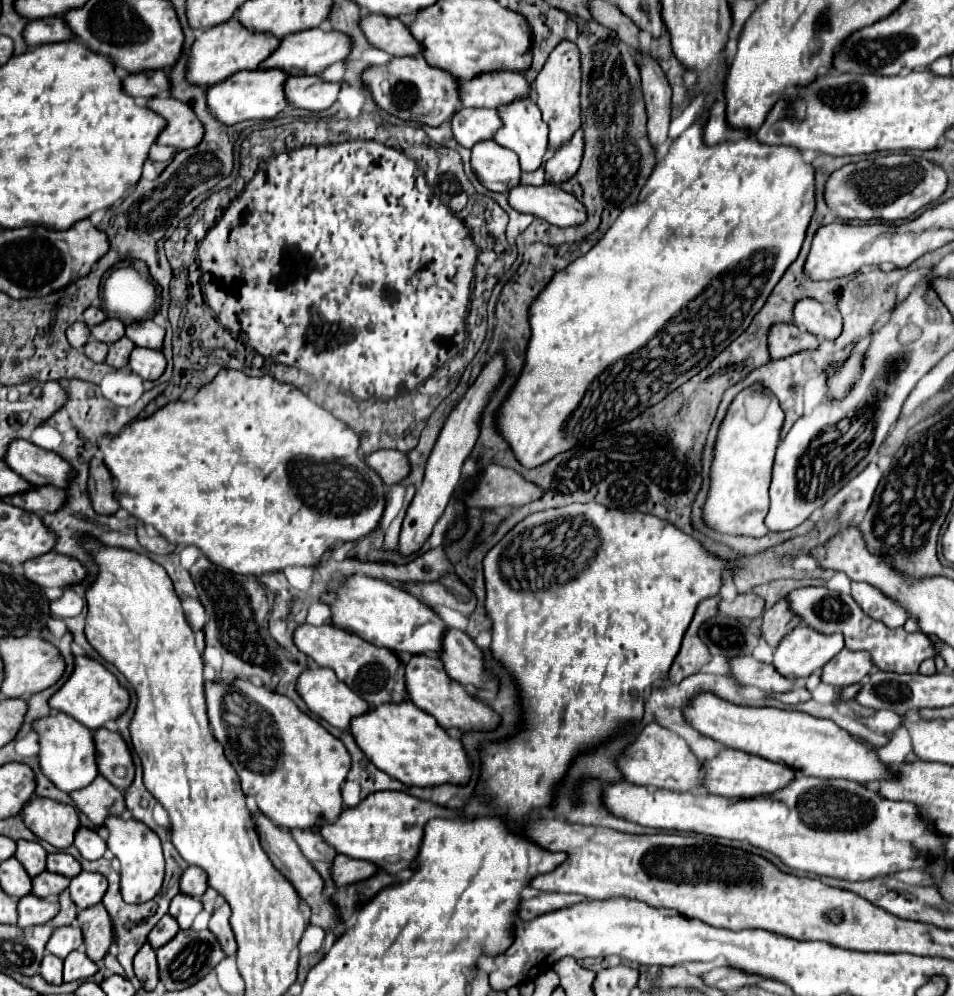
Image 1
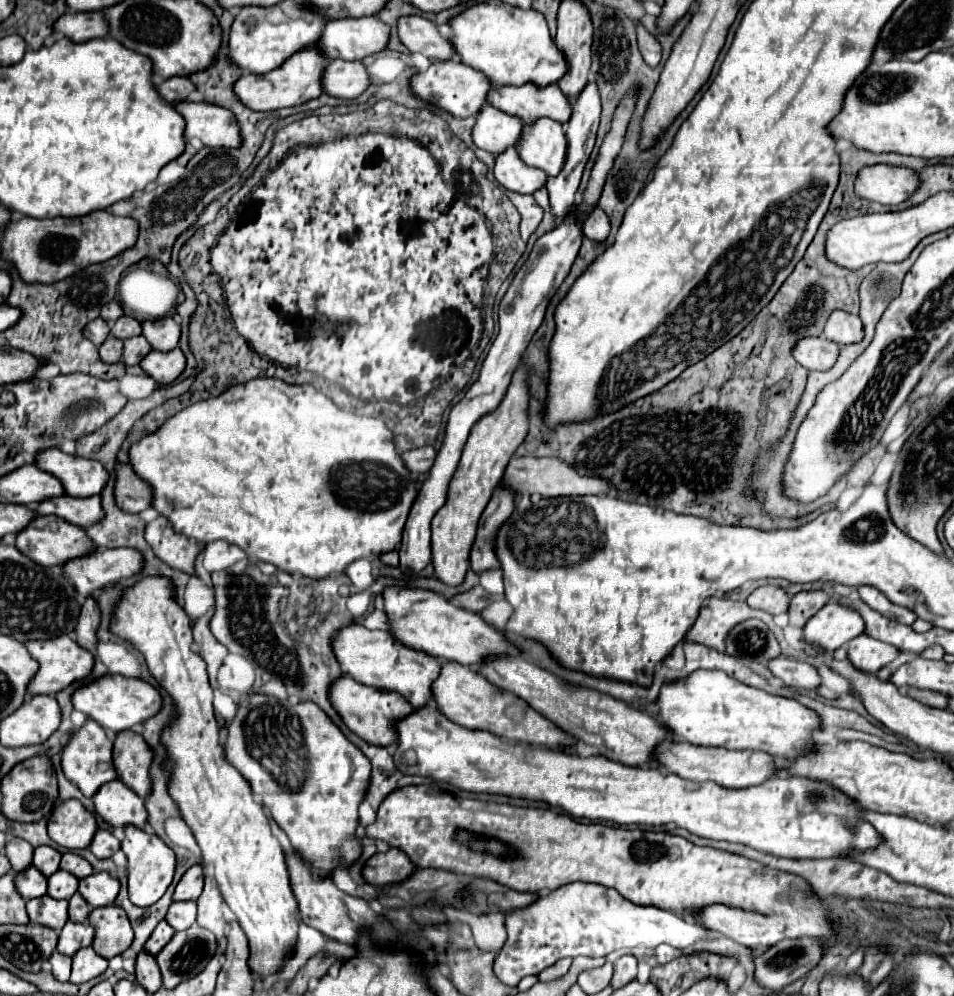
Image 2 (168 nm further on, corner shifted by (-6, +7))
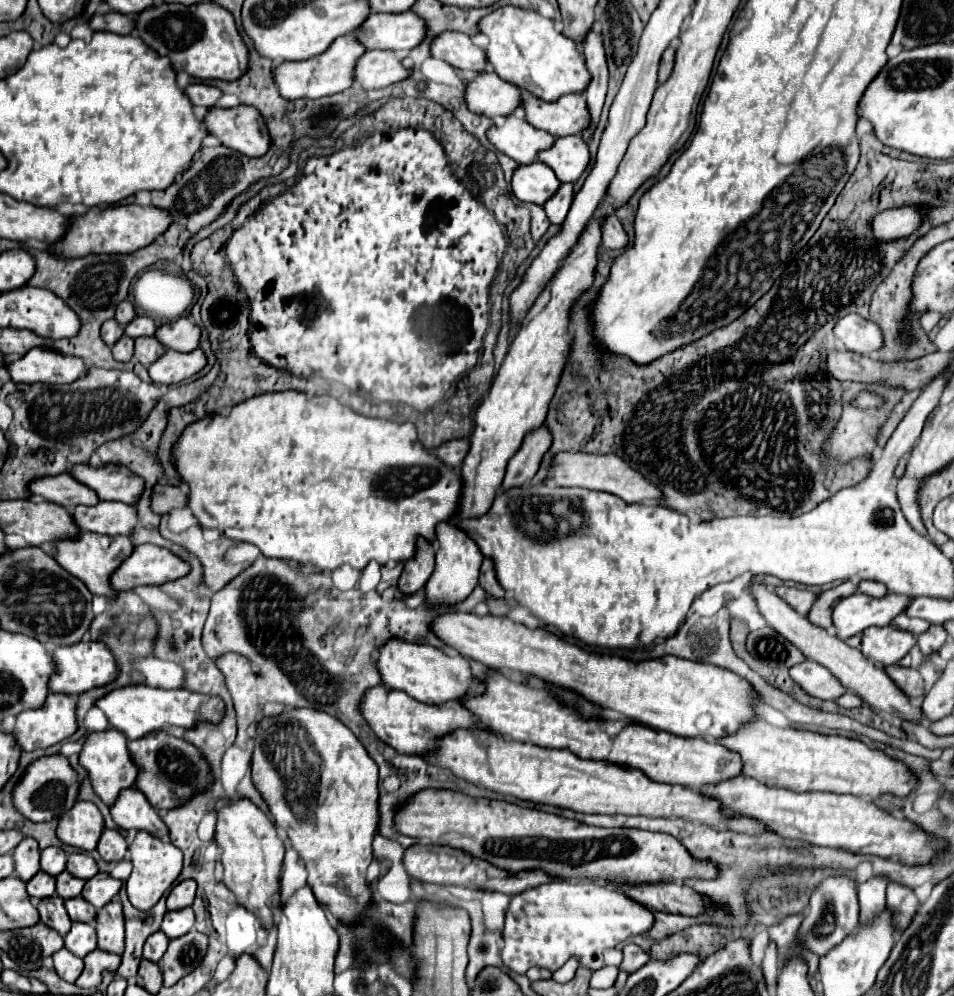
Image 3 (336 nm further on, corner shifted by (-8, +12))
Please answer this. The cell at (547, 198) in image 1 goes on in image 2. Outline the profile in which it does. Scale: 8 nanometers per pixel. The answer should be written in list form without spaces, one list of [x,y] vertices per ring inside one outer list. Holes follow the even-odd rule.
[[[592,207],[582,219],[582,233],[594,241],[604,241],[610,231],[610,221],[606,213],[602,215],[600,207]]]

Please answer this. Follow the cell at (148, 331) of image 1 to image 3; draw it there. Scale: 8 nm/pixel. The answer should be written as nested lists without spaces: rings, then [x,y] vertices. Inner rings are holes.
[[[178,318],[176,322],[158,326],[156,338],[170,350],[192,352],[200,346],[200,328],[190,318]]]

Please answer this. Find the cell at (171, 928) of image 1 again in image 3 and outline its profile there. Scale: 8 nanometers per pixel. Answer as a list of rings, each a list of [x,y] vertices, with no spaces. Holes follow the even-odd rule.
[[[164,932],[152,934],[152,936],[146,940],[146,944],[144,944],[144,958],[146,958],[146,960],[152,960],[152,962],[158,962],[158,960],[164,956],[164,952],[166,952],[168,942],[170,942],[170,940],[164,936]]]

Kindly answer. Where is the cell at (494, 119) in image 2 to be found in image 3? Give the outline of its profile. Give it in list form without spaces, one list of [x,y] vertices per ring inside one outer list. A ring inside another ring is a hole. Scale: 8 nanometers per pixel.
[[[522,108],[504,118],[504,124],[490,128],[488,138],[500,152],[510,156],[518,164],[536,162],[538,154],[552,148],[554,144],[554,136],[540,132],[538,128],[532,128],[528,124]]]

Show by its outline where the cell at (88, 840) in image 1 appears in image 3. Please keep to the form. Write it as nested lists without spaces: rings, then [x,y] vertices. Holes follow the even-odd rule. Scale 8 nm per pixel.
[[[104,830],[96,850],[102,856],[102,860],[118,862],[118,860],[124,858],[124,854],[128,850],[128,844],[126,844],[126,838],[122,836],[122,832],[118,832],[118,830]]]

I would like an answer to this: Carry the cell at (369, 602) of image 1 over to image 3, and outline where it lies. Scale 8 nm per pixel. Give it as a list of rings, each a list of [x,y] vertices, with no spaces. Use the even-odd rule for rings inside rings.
[[[446,612],[436,618],[432,624],[432,630],[438,634],[442,642],[458,650],[464,658],[474,658],[482,662],[484,666],[492,670],[516,670],[526,676],[536,676],[544,680],[546,684],[552,684],[554,688],[564,688],[580,694],[584,700],[596,704],[604,710],[614,710],[624,714],[626,718],[656,728],[664,732],[672,732],[676,736],[686,738],[704,738],[704,740],[718,740],[720,736],[732,734],[740,724],[754,720],[754,702],[758,700],[758,694],[752,690],[752,686],[736,676],[730,670],[704,664],[704,662],[690,662],[676,656],[662,656],[656,660],[628,660],[624,656],[610,656],[610,654],[598,654],[588,652],[576,644],[570,644],[556,634],[544,630],[544,628],[528,628],[524,624],[512,622],[510,618],[500,616],[478,616],[478,614],[462,614],[462,612]]]

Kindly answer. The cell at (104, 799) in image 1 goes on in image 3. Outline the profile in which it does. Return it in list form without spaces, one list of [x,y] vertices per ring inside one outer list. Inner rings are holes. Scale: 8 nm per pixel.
[[[124,790],[120,792],[116,804],[110,808],[114,822],[122,828],[122,830],[146,830],[156,838],[166,838],[168,836],[168,828],[162,822],[160,814],[156,808],[152,808],[152,804],[148,804],[146,796],[136,790]]]

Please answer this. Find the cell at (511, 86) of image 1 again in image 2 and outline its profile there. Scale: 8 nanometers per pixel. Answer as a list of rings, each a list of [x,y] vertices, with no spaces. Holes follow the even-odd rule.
[[[534,83],[524,85],[492,85],[486,97],[486,103],[520,117],[524,123],[530,123],[538,117],[552,117],[554,121],[568,121],[572,107],[556,83],[538,87]]]

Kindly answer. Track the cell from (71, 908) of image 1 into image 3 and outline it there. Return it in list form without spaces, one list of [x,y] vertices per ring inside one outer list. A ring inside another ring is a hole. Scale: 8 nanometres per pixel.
[[[72,898],[72,900],[64,900],[66,912],[74,922],[94,922],[96,918],[96,908],[92,908],[92,904],[88,904],[84,898]]]

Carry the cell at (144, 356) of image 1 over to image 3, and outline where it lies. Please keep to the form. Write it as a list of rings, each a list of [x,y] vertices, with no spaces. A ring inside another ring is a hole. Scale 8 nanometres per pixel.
[[[198,348],[196,352],[176,352],[168,350],[156,364],[148,368],[148,374],[154,384],[178,384],[198,374],[206,366],[206,356]]]

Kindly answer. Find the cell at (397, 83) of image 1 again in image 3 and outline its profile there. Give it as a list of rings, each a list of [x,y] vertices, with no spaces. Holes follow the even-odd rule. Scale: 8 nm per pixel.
[[[486,70],[468,82],[466,104],[478,116],[510,116],[522,106],[522,90],[504,82],[496,72]]]

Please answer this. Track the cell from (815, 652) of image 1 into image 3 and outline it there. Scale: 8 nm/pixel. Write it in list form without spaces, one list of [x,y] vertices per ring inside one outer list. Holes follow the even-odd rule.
[[[856,592],[834,606],[832,620],[840,638],[850,638],[860,634],[868,626],[884,626],[890,624],[898,614],[902,614],[912,596],[888,592],[882,598],[872,598],[868,594]]]

